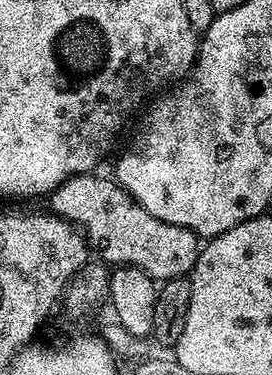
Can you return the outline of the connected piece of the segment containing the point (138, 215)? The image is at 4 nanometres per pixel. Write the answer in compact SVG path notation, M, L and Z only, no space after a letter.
M99 174L76 175L67 179L50 196L51 210L61 219L82 229L87 242L100 250L111 265L142 269L154 281L167 281L187 276L200 256L201 240L196 232L182 225L162 221L137 203L115 178L99 179Z

